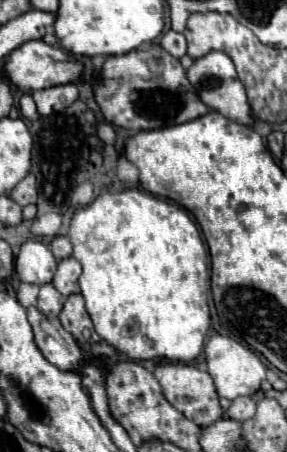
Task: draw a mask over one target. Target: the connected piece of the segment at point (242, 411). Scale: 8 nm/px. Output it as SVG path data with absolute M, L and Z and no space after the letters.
M248 396L236 398L226 412L226 416L236 422L246 422L246 420L254 418L254 414L256 414L256 402L254 402L254 398L248 398Z

